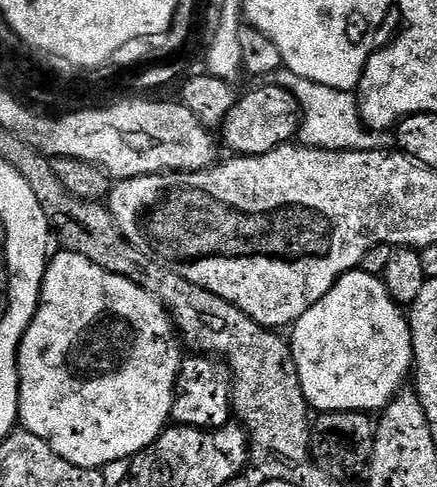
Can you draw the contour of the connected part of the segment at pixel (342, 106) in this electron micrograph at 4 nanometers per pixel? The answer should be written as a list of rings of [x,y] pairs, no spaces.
[[[283,72],[278,75],[278,85],[281,85],[294,94],[299,101],[301,111],[301,125],[297,135],[298,141],[305,146],[311,146],[314,150],[381,150],[390,151],[393,146],[393,138],[390,133],[368,130],[363,124],[363,117],[359,111],[359,99],[354,93],[337,88],[329,88],[325,84],[317,84],[297,76],[294,72]]]

